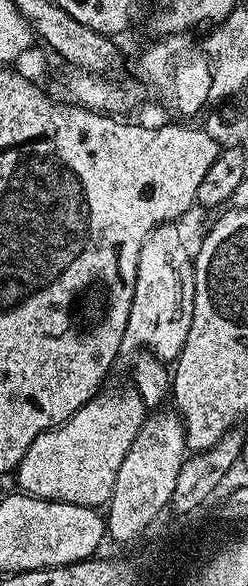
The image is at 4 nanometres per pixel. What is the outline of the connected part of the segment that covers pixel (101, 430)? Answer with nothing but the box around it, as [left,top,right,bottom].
[16,391,147,507]

